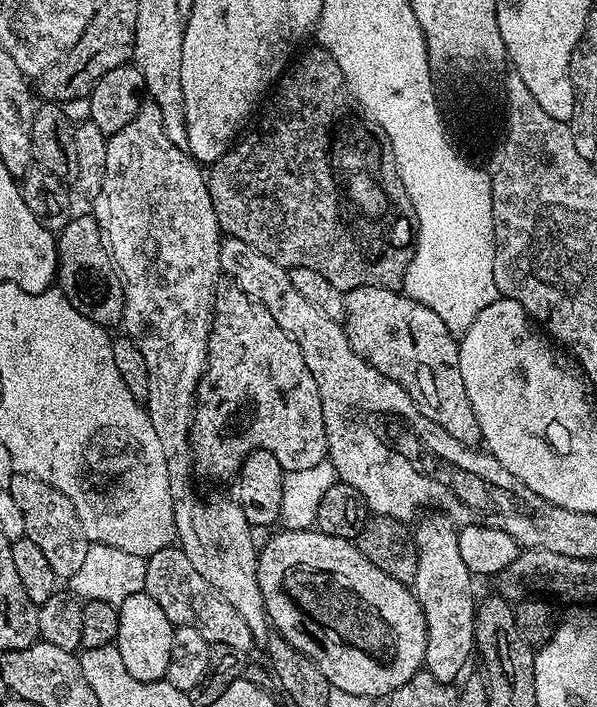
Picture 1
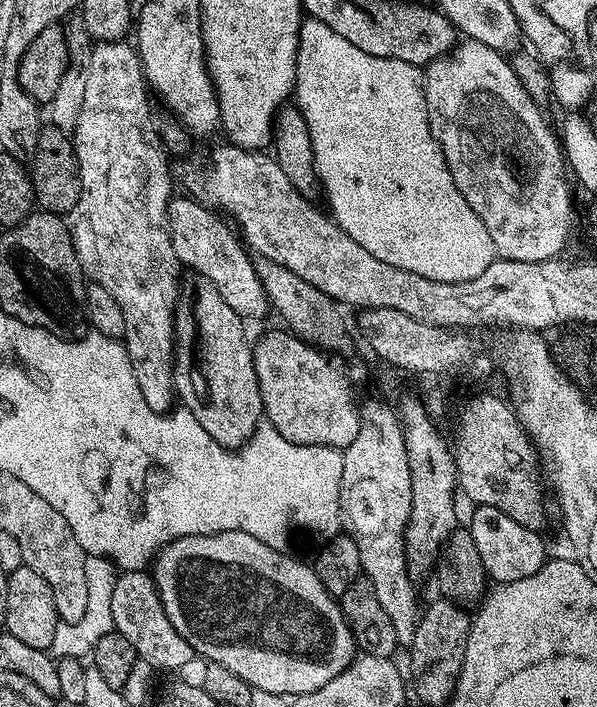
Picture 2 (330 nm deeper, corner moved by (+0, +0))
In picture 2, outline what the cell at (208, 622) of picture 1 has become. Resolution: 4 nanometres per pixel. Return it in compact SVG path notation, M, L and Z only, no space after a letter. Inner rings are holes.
M121 571L117 575L114 582L114 595L110 598L110 614L112 615L113 629L120 632L122 638L126 638L126 642L130 642L130 646L134 646L137 657L152 665L153 669L172 668L172 670L178 670L184 663L190 662L190 658L194 654L190 642L186 642L186 638L182 638L182 634L178 634L178 630L174 630L174 626L170 626L170 618L166 618L164 604L160 600L160 595L156 593L156 585L152 583L151 575L147 571Z

